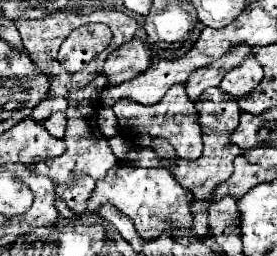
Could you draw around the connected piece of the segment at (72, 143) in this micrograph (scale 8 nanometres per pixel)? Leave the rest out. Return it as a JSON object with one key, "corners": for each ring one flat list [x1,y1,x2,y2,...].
{"corners":[[97,75,85,89,69,95,69,109,67,109,69,125,67,125,67,133,63,139,67,145,67,151,61,157,41,161,37,165,29,165,31,169,35,169,35,173,45,173,55,183,67,183,81,175,91,175,93,179,103,179,105,173,117,163,117,157,113,155,113,151,107,145,107,139,97,129,97,117,95,117,97,115,97,99,99,99,99,93,107,87,105,83,107,83,105,77]]}

